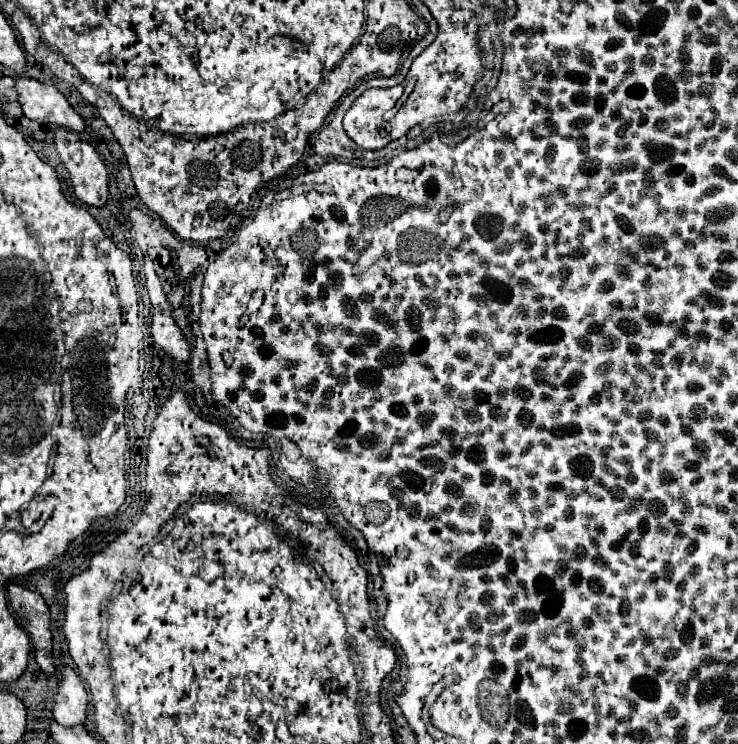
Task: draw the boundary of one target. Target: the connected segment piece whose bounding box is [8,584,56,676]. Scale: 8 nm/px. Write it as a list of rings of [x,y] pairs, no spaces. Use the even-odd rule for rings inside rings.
[[[10,584],[8,588],[10,606],[14,608],[22,628],[32,638],[36,650],[36,662],[42,672],[52,676],[56,670],[52,658],[52,630],[50,630],[50,610],[38,592],[32,592],[24,586]]]

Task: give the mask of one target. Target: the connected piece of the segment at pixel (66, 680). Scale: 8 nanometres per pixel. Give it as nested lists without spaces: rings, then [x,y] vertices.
[[[64,668],[60,676],[60,690],[54,702],[54,720],[68,728],[84,726],[88,704],[88,694],[76,672],[72,668]]]

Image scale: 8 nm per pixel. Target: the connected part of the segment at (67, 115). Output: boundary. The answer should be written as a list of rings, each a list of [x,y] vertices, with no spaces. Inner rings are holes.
[[[18,78],[16,90],[26,118],[40,124],[58,124],[74,132],[84,130],[84,120],[52,84],[42,84],[32,78]]]

